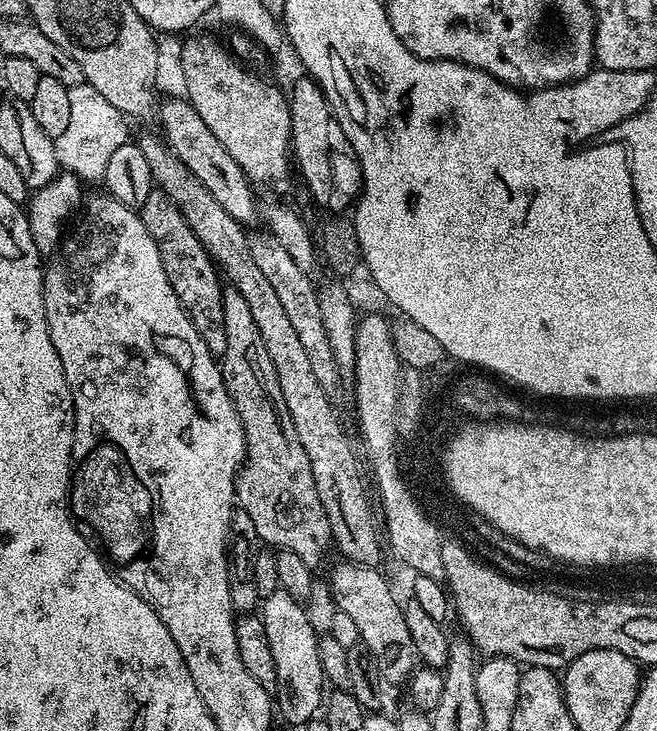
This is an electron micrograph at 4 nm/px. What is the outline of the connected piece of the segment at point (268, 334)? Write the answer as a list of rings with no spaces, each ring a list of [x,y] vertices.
[[[144,136],[142,138],[139,137],[137,141],[139,148],[142,150],[142,154],[145,155],[146,160],[150,165],[150,172],[153,178],[153,183],[168,197],[175,202],[178,206],[178,210],[184,216],[184,220],[190,226],[190,230],[194,230],[194,234],[198,238],[198,242],[202,242],[202,246],[208,252],[208,255],[212,257],[213,264],[216,265],[217,269],[222,273],[223,279],[227,281],[227,283],[234,289],[238,290],[238,294],[242,294],[242,298],[246,298],[246,303],[250,305],[250,314],[254,318],[254,323],[258,326],[258,331],[262,333],[262,343],[266,346],[266,351],[270,353],[270,362],[274,362],[274,374],[278,374],[278,386],[282,386],[282,398],[286,398],[286,410],[290,410],[290,422],[294,422],[294,430],[298,430],[298,442],[302,442],[302,450],[306,450],[306,458],[310,458],[310,470],[314,474],[314,486],[318,490],[318,498],[322,498],[322,506],[326,510],[326,518],[330,522],[330,530],[332,531],[332,544],[334,545],[335,551],[336,548],[341,552],[343,559],[345,561],[351,562],[353,564],[364,564],[368,568],[377,567],[381,562],[380,560],[380,544],[382,548],[382,540],[376,537],[376,530],[378,534],[378,526],[372,522],[372,508],[368,505],[368,496],[364,493],[364,480],[360,477],[360,464],[356,461],[356,452],[352,449],[352,440],[348,437],[348,432],[344,429],[344,424],[340,421],[340,416],[336,413],[336,408],[332,405],[333,397],[328,395],[326,390],[319,385],[317,375],[313,373],[313,369],[309,365],[309,358],[305,355],[305,351],[303,347],[301,347],[301,340],[298,339],[297,331],[293,329],[293,325],[289,321],[289,316],[285,313],[285,309],[281,305],[281,301],[277,297],[277,293],[273,289],[273,285],[269,283],[269,280],[266,279],[265,275],[262,274],[260,267],[257,267],[257,263],[254,262],[253,251],[251,250],[252,240],[250,236],[247,236],[245,229],[242,227],[239,222],[237,222],[234,218],[230,218],[230,214],[226,214],[226,210],[222,210],[222,205],[219,204],[217,199],[206,190],[206,187],[194,177],[189,170],[186,168],[185,164],[183,164],[179,159],[177,159],[176,155],[173,154],[170,147],[166,144],[166,142],[161,137],[154,136]]]

